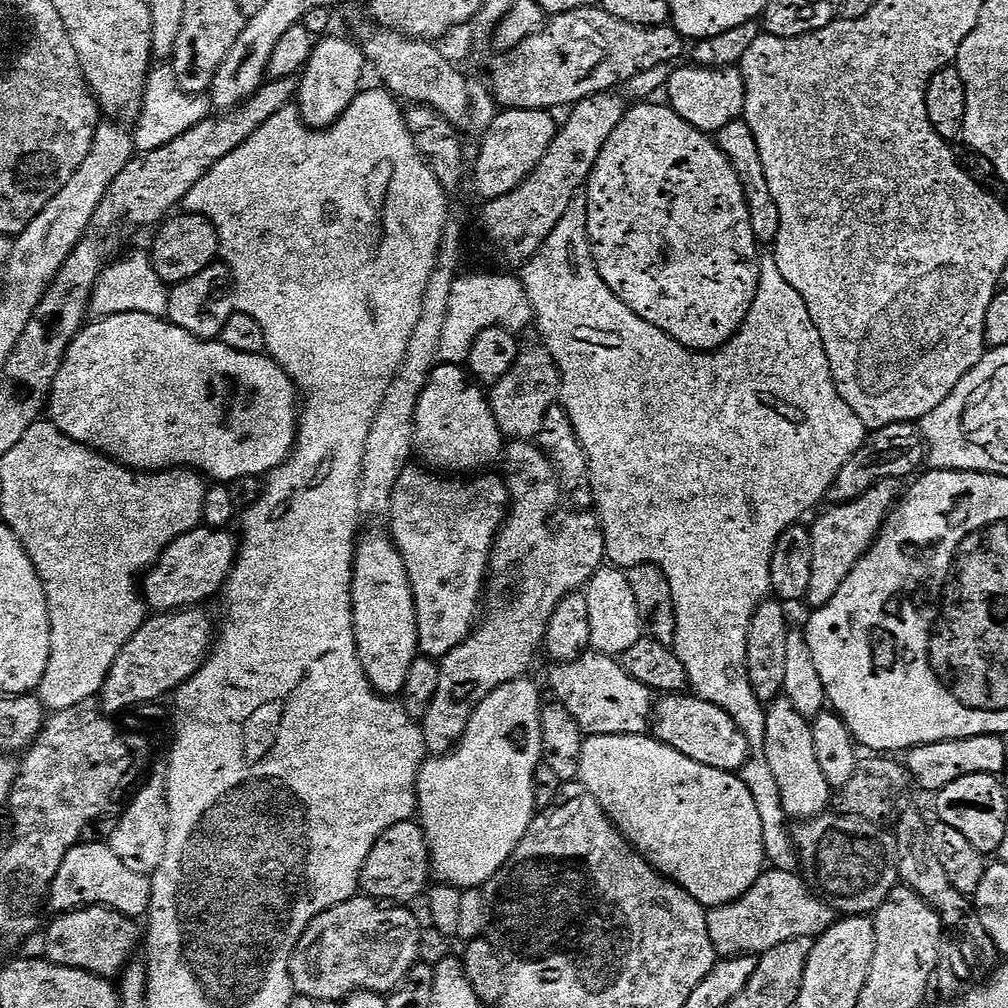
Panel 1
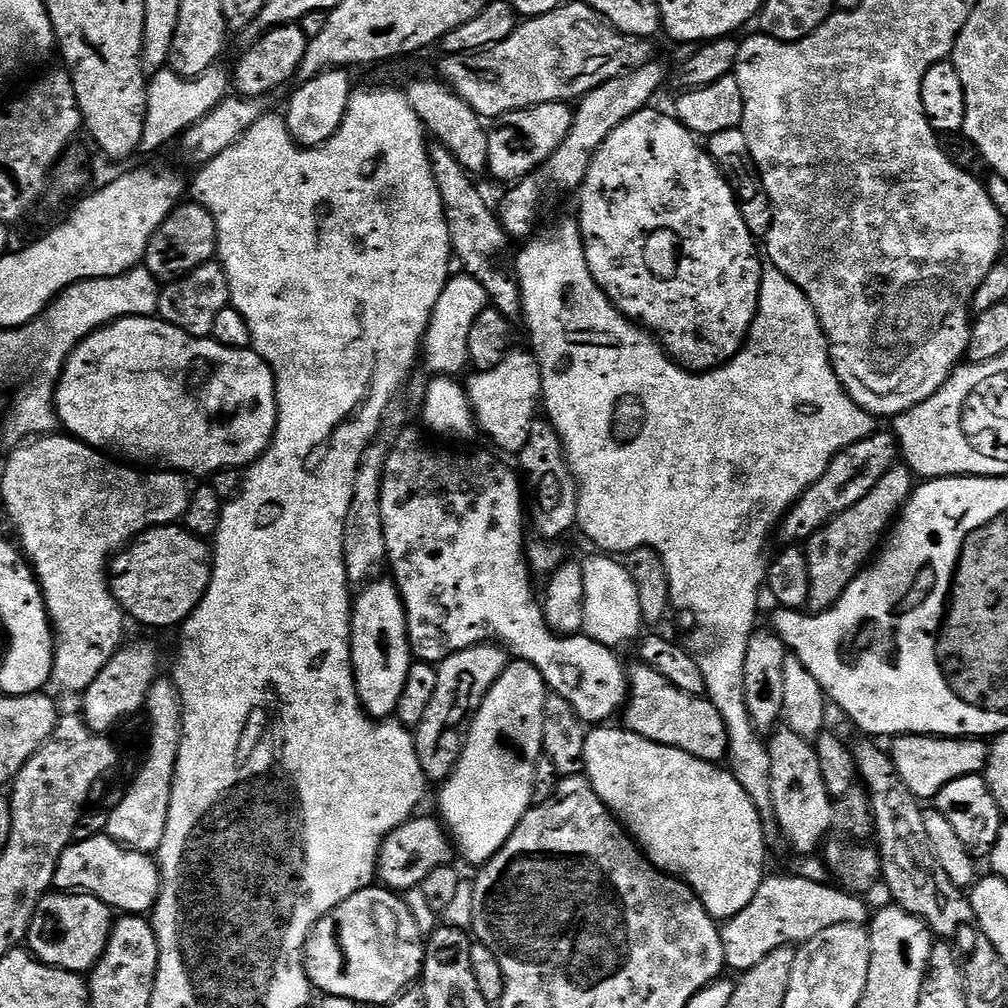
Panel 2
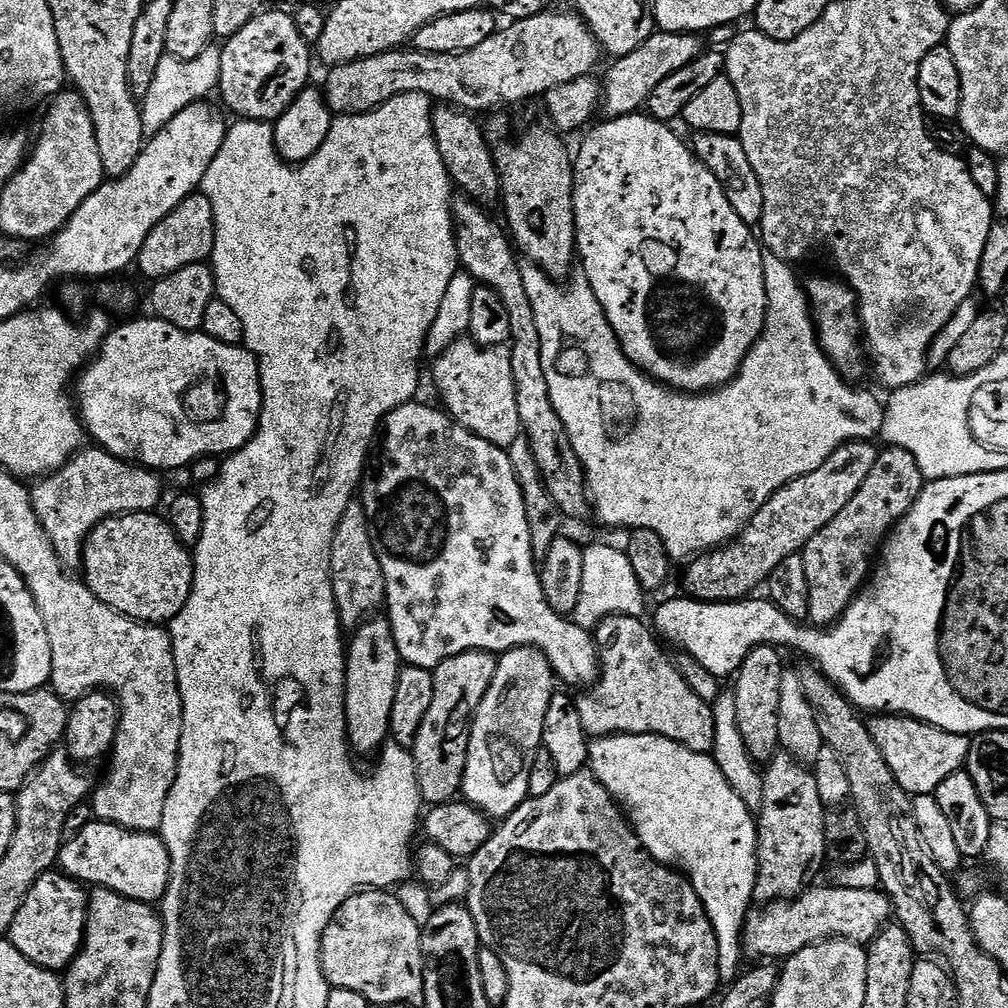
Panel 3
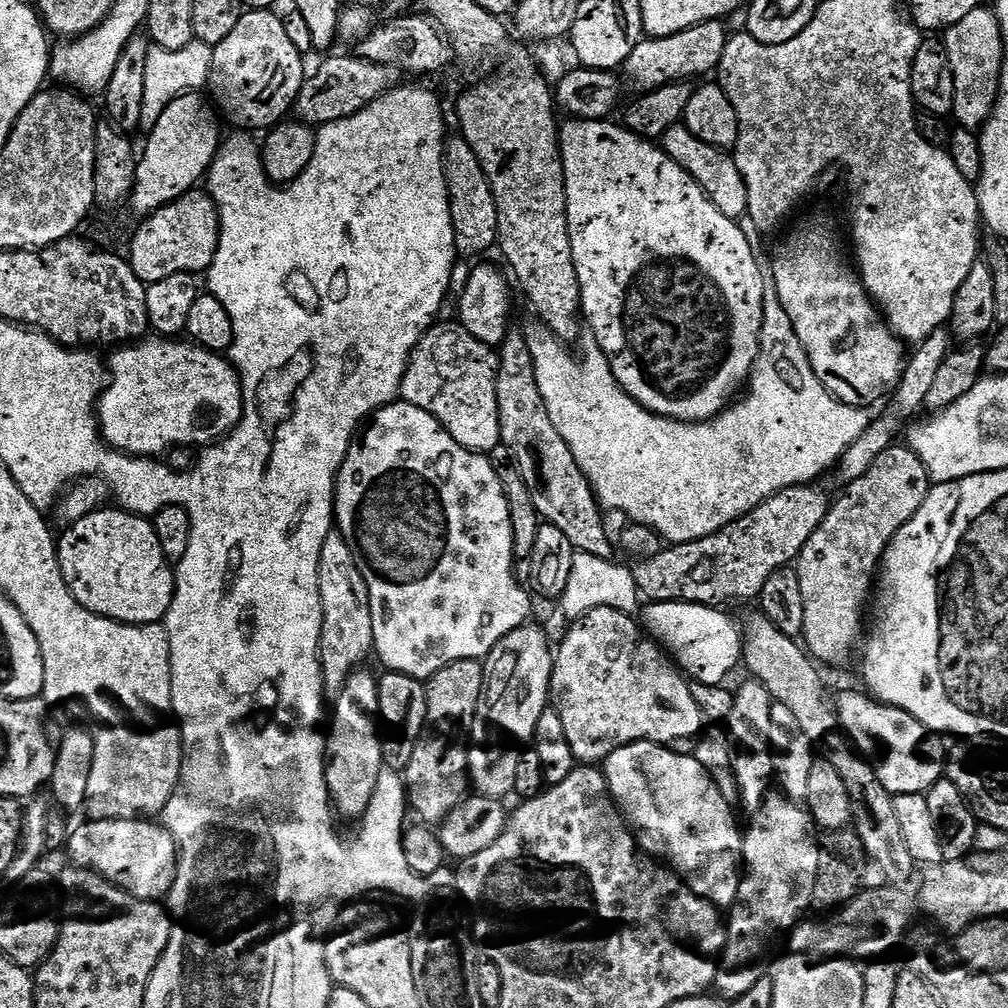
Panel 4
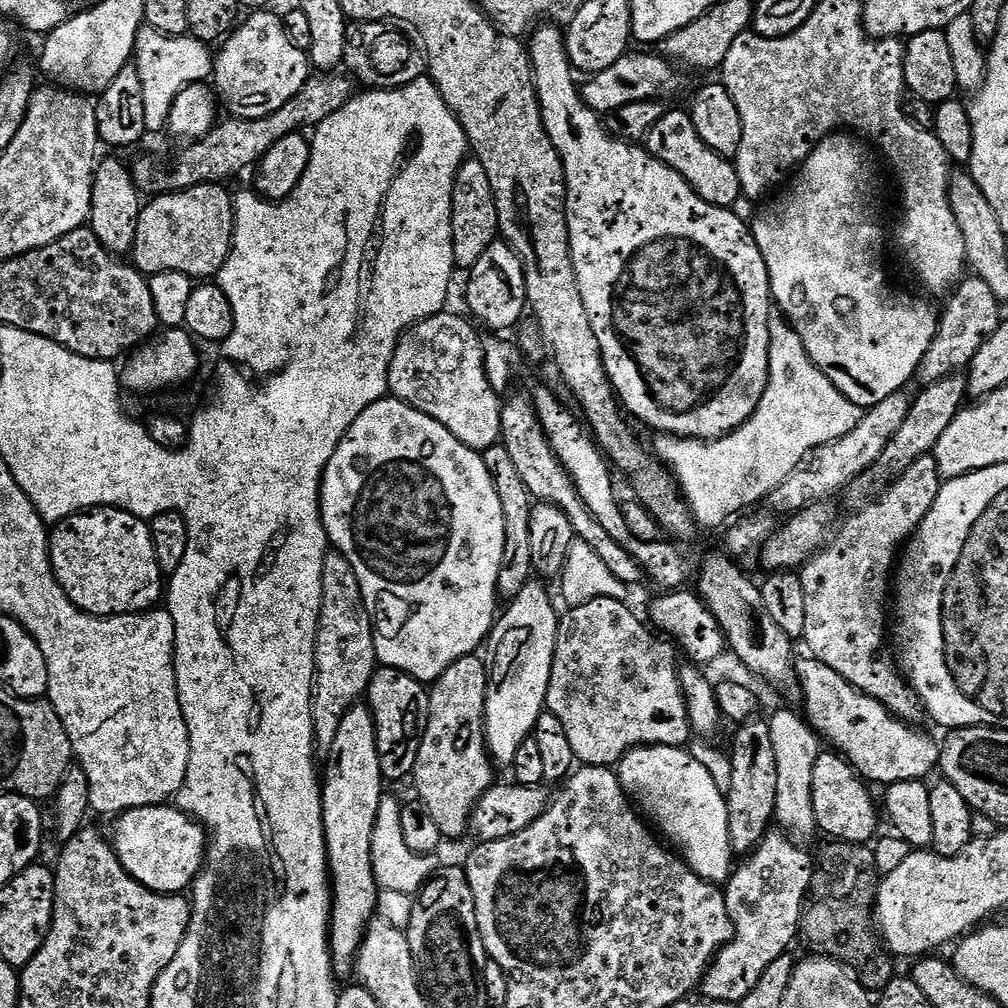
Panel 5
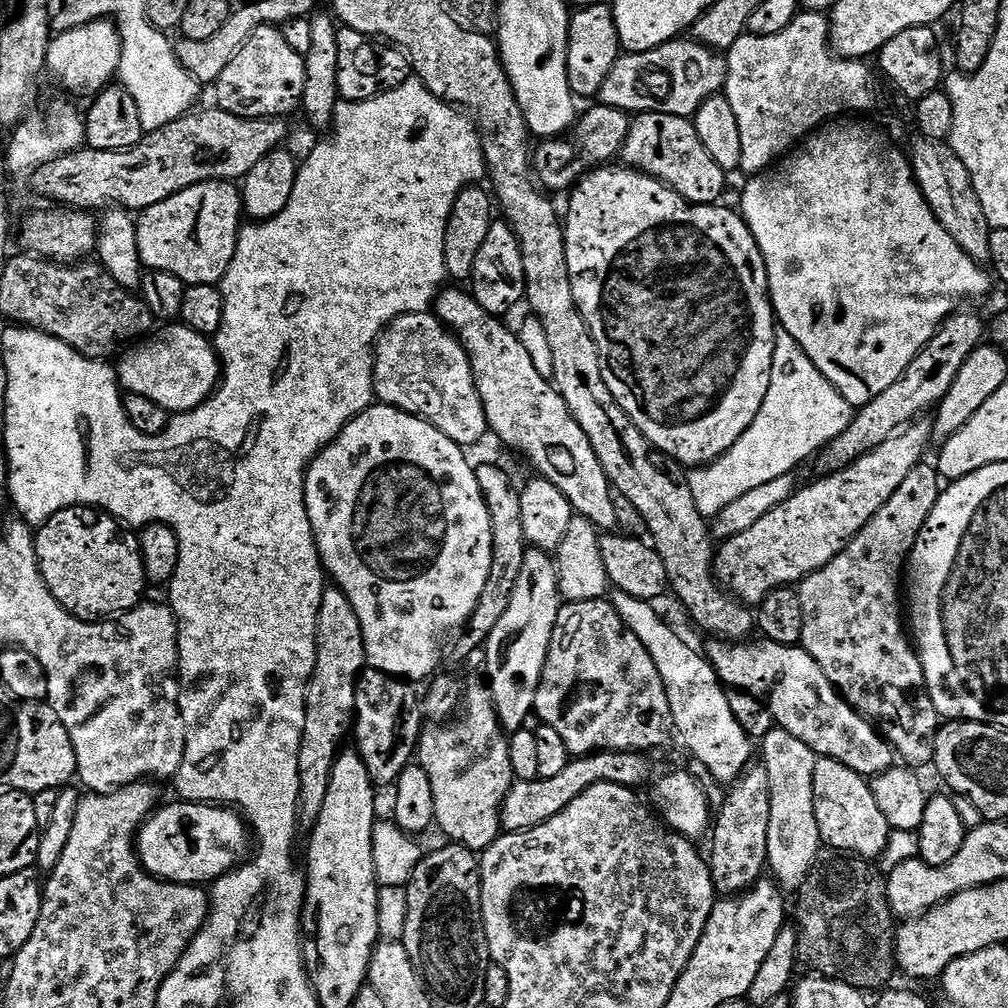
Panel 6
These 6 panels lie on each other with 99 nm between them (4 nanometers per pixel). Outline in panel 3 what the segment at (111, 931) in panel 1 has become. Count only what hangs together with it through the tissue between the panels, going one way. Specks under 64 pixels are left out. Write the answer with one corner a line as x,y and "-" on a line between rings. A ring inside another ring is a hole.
60,870
47,872
38,878
30,894
26,894
26,902
22,904
22,910
18,910
7,939
12,941
22,955
30,958
30,962
53,970
67,969
84,947
88,898
89,893
71,876
64,875

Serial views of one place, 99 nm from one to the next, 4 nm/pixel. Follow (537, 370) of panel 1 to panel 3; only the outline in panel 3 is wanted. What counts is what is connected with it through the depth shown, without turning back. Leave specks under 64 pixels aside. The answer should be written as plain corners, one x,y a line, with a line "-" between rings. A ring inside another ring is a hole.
461,338
442,356
435,357
433,364
432,380
440,395
439,403
456,423
505,450
521,436
511,347
482,348
471,338

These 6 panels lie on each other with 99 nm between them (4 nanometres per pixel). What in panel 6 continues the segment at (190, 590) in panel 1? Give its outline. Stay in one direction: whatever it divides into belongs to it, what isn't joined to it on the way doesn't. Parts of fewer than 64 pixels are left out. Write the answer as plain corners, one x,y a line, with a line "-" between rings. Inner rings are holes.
87,506
67,508
39,525
35,538
42,578
50,586
50,594
72,616
100,622
132,611
145,599
140,537
125,530
109,512

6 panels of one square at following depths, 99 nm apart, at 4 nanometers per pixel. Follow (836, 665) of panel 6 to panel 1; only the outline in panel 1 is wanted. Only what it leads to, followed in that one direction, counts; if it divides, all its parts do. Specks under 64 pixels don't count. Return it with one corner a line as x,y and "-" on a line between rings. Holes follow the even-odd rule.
879,480
866,494
862,494
848,504
832,506
825,516
817,518
816,525
811,525
814,562
810,565
810,590
806,597
809,609
815,610
826,606
838,594
848,575
855,570
856,563
868,553
868,549
880,535
884,521
888,519
889,512
901,496
901,481

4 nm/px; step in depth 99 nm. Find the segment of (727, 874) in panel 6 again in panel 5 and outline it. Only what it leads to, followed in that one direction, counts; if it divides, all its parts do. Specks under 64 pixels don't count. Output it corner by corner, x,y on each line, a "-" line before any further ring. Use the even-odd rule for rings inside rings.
753,718
741,723
735,730
730,755
730,790
728,801
728,825
730,846
737,857
744,858
764,841
764,836
774,824
776,799
778,798
778,762
774,759
774,741
770,738
767,719

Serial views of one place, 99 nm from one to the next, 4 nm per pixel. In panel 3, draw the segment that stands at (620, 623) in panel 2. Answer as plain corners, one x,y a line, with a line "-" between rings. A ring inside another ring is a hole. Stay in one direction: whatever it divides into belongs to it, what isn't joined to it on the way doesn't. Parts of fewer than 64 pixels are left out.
592,544
584,548
582,594
578,594
578,606
574,613
578,626
594,630
611,616
643,617
644,599
646,593
634,574
634,566
630,566
627,551
620,549
619,552
608,544

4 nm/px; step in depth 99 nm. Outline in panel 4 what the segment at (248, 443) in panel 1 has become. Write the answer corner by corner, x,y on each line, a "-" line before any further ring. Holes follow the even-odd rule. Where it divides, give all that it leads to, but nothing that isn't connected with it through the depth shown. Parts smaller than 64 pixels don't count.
144,338
121,347
110,360
110,379
98,401
98,422
111,447
129,456
160,458
177,448
212,446
236,431
244,417
246,391
231,359
195,343
179,344
176,338

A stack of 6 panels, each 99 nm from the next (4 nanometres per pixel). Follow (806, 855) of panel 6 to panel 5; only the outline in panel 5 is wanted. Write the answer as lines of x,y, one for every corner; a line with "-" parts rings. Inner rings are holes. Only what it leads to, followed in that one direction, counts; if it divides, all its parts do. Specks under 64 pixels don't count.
776,712
770,716
770,738
774,741
774,759
778,762
778,798
775,823
793,838
808,836
817,831
814,818
814,762
822,751
821,737
803,715
792,712

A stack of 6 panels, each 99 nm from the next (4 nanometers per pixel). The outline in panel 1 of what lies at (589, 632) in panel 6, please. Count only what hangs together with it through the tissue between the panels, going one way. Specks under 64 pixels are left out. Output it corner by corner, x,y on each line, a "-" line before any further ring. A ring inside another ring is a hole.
668,694
654,708
654,736
666,746
678,750
678,754
686,754
686,758
694,758
702,766
710,766
714,770
739,773
750,759
750,749
746,734
722,710
713,704
706,704
692,694

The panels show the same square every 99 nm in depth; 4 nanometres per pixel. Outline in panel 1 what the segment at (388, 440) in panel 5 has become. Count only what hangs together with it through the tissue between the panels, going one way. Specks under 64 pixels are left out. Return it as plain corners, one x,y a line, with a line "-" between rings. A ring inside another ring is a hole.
420,468
402,470
402,478
394,486
390,536
404,560
412,587
419,651
429,658
442,658
461,644
478,623
488,559
492,557
496,533
508,514
510,497
501,477
499,480
480,474
465,479
468,481
463,484
463,479
445,478
-
588,650
578,660
560,662
556,669
549,674
548,680
552,683
552,692
559,703
574,714
574,722
588,736
642,736
649,731
654,720
654,693
642,682
634,682
626,670
622,670
619,659
605,656
603,652

